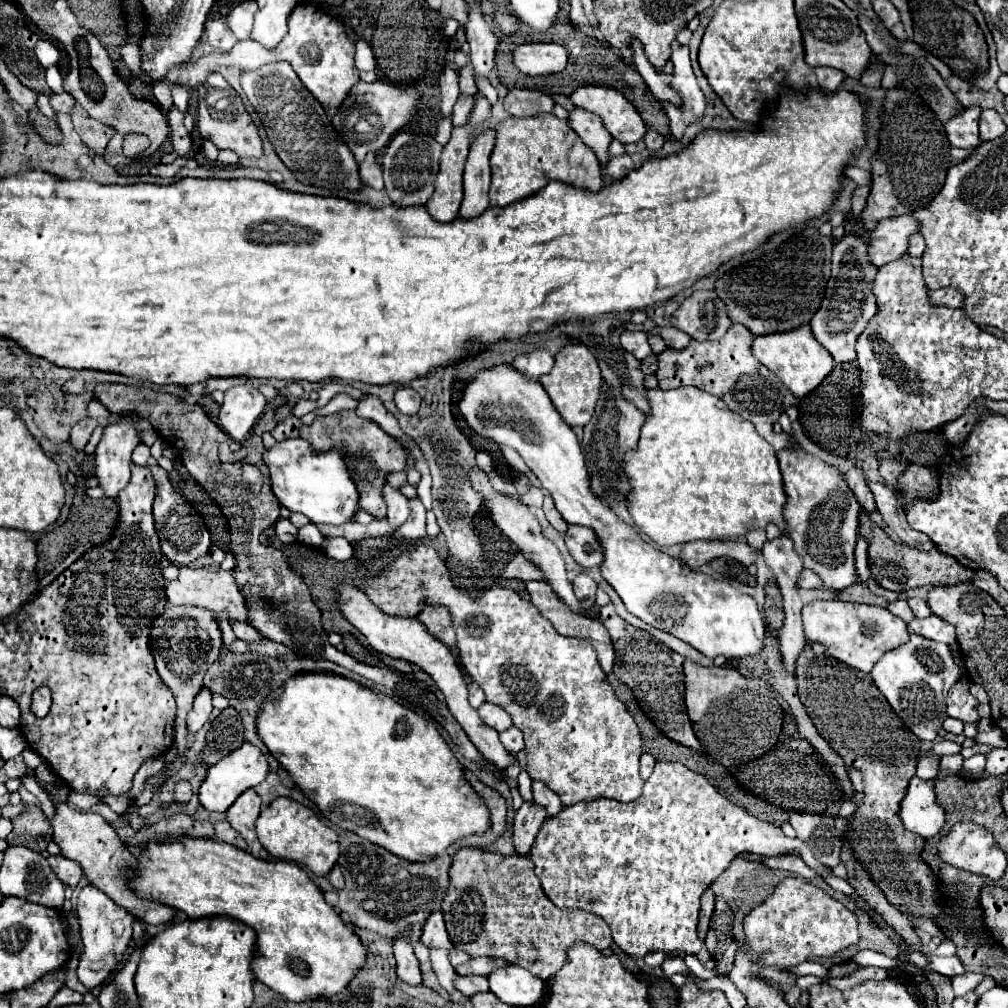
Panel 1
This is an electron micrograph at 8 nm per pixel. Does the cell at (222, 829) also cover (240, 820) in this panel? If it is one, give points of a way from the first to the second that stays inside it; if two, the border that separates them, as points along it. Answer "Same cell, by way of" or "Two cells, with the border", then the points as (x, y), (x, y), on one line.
Two cells, with the border (226, 819), (226, 821), (244, 838), (244, 841), (247, 843), (248, 847)

